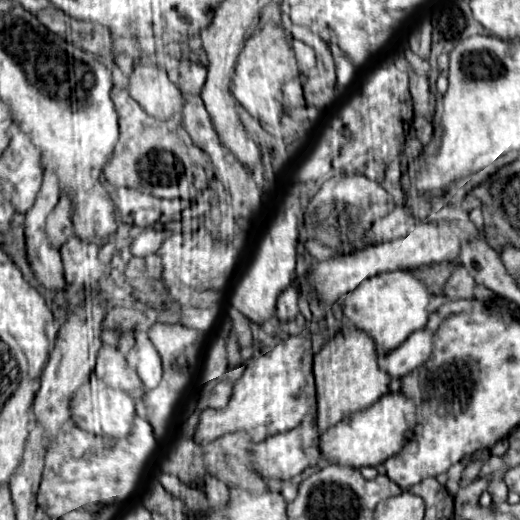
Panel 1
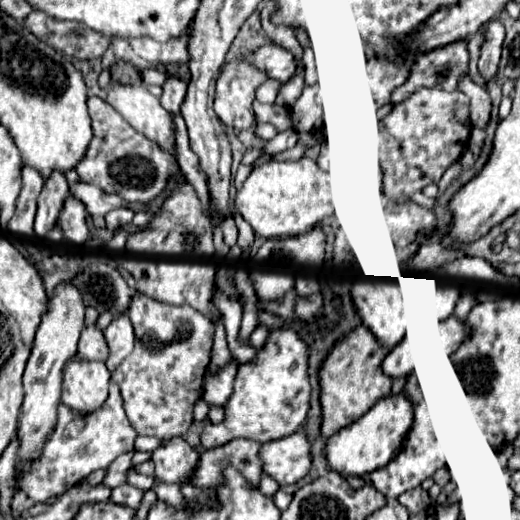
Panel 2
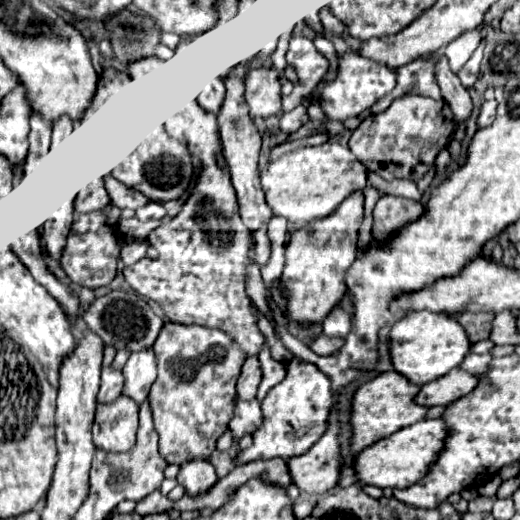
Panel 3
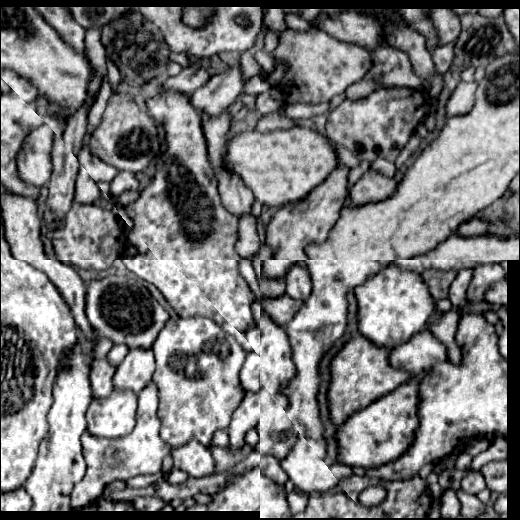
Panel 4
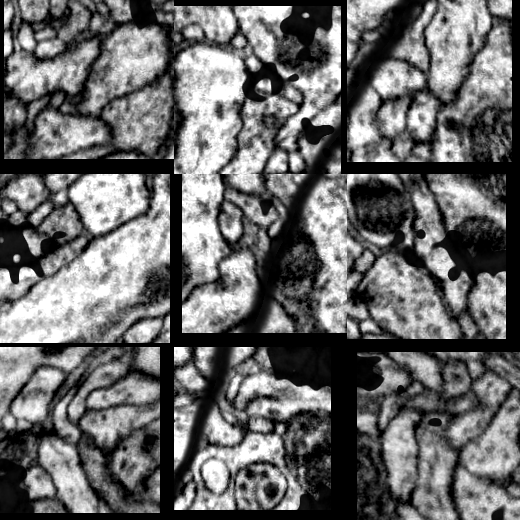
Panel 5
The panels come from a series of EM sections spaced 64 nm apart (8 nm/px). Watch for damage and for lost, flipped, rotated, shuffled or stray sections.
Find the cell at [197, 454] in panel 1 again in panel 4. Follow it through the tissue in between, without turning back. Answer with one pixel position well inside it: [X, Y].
[194, 458]

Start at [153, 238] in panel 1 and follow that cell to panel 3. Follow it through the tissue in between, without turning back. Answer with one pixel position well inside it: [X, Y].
[132, 253]

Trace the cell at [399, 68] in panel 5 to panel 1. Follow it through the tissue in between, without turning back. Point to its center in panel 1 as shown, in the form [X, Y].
[101, 409]

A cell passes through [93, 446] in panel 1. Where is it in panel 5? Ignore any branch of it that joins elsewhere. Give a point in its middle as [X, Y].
[378, 207]

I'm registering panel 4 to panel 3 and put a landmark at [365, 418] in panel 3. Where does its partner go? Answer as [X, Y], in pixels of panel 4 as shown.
[333, 392]

